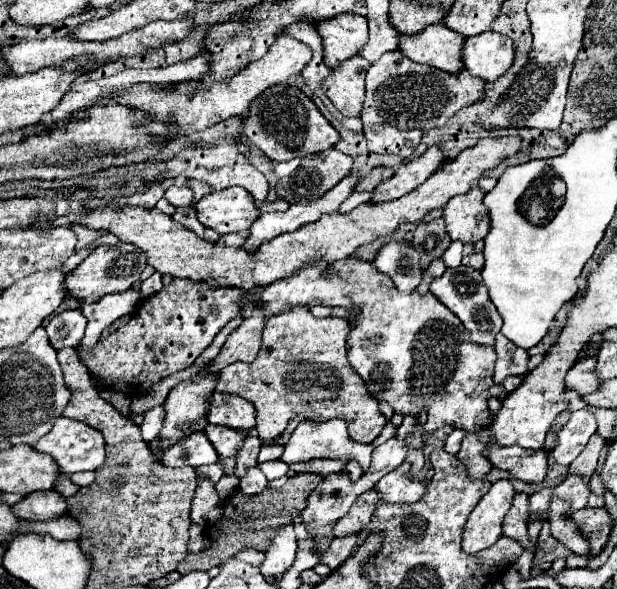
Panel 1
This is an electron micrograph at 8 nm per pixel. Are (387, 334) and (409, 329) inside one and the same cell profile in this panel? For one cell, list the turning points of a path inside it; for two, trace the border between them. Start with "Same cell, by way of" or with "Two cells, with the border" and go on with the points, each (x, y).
Same cell, by way of (398, 325)

